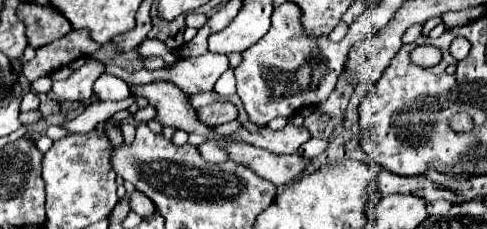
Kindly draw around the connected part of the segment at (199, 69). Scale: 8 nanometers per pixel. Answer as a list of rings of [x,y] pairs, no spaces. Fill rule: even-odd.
[[[205,52],[195,58],[181,58],[173,68],[169,70],[141,70],[133,72],[131,80],[171,80],[175,86],[179,86],[187,96],[195,96],[201,92],[211,92],[219,76],[229,68],[227,56]]]

